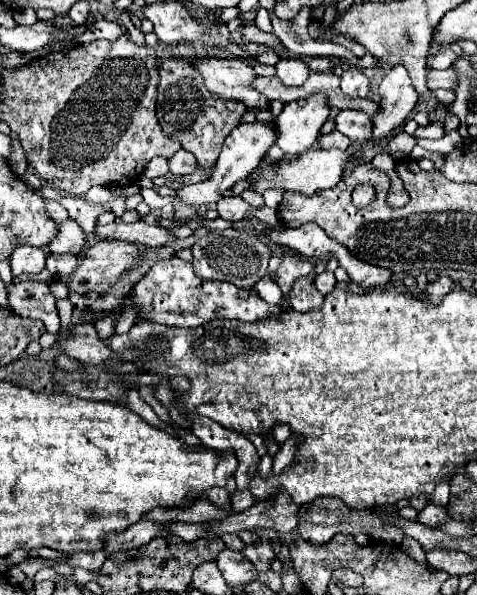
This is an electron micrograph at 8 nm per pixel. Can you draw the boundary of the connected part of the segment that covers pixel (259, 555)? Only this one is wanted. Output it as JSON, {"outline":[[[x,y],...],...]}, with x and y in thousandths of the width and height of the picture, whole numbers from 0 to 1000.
{"outline":[[[547,906],[543,916],[518,916],[518,919],[509,923],[509,933],[514,933],[514,936],[535,950],[535,956],[547,960],[547,963],[564,960],[564,956],[568,956],[568,946],[572,946],[572,939],[577,939],[577,929],[572,929],[568,913],[564,913],[560,906]]]}

